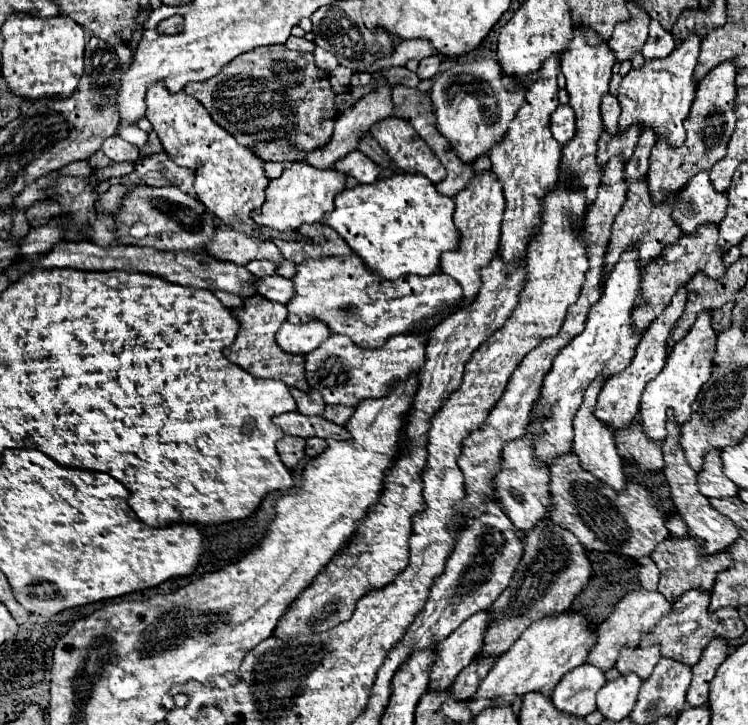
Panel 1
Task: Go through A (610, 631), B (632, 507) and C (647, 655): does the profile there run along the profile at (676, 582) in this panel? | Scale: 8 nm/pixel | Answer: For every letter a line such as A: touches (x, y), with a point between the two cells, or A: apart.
A: touches (664, 596)
B: touches (657, 543)
C: apart

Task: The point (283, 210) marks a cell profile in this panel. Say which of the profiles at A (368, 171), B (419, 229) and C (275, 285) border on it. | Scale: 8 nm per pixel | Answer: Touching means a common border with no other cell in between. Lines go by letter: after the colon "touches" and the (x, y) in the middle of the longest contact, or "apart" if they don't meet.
A: touches (340, 171)
B: touches (333, 204)
C: apart

